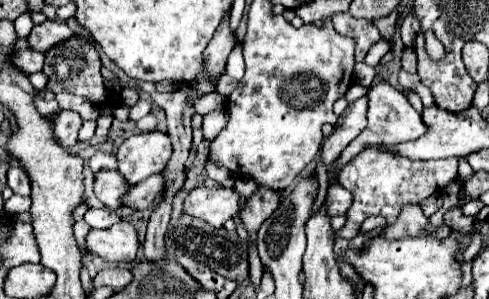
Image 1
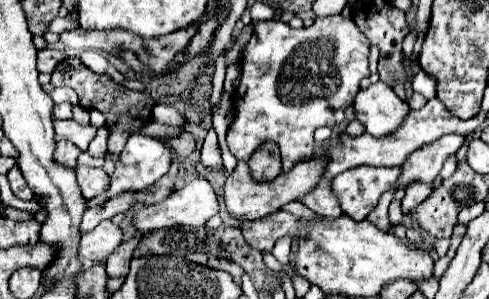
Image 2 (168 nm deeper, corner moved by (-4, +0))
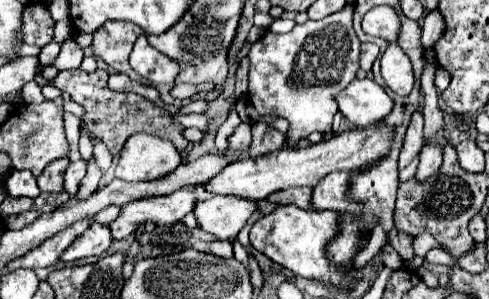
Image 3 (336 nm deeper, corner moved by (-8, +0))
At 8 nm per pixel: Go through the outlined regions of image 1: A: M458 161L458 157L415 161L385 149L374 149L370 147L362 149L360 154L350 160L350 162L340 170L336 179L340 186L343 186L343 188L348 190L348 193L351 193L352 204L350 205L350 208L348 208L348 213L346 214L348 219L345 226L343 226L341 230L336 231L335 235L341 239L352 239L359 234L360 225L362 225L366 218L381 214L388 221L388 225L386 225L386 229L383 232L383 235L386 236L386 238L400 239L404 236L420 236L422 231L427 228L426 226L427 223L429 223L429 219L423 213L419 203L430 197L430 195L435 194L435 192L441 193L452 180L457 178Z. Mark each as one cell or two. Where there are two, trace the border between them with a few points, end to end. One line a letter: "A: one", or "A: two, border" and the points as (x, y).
A: two, border (418, 203), (406, 203), (400, 209), (395, 221), (388, 225)

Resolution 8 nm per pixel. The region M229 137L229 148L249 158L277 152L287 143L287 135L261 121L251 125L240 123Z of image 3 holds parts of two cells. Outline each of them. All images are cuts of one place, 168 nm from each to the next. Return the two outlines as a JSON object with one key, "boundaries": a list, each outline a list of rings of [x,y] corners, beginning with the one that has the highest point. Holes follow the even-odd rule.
{"boundaries":[[[[256,121],[251,124],[251,135],[252,141],[245,154],[249,158],[277,152],[287,143],[287,135],[280,133],[266,122]]],[[[240,123],[239,126],[236,127],[235,132],[229,137],[230,138],[227,140],[229,148],[236,153],[246,154],[252,141],[251,125],[248,123]]]]}

